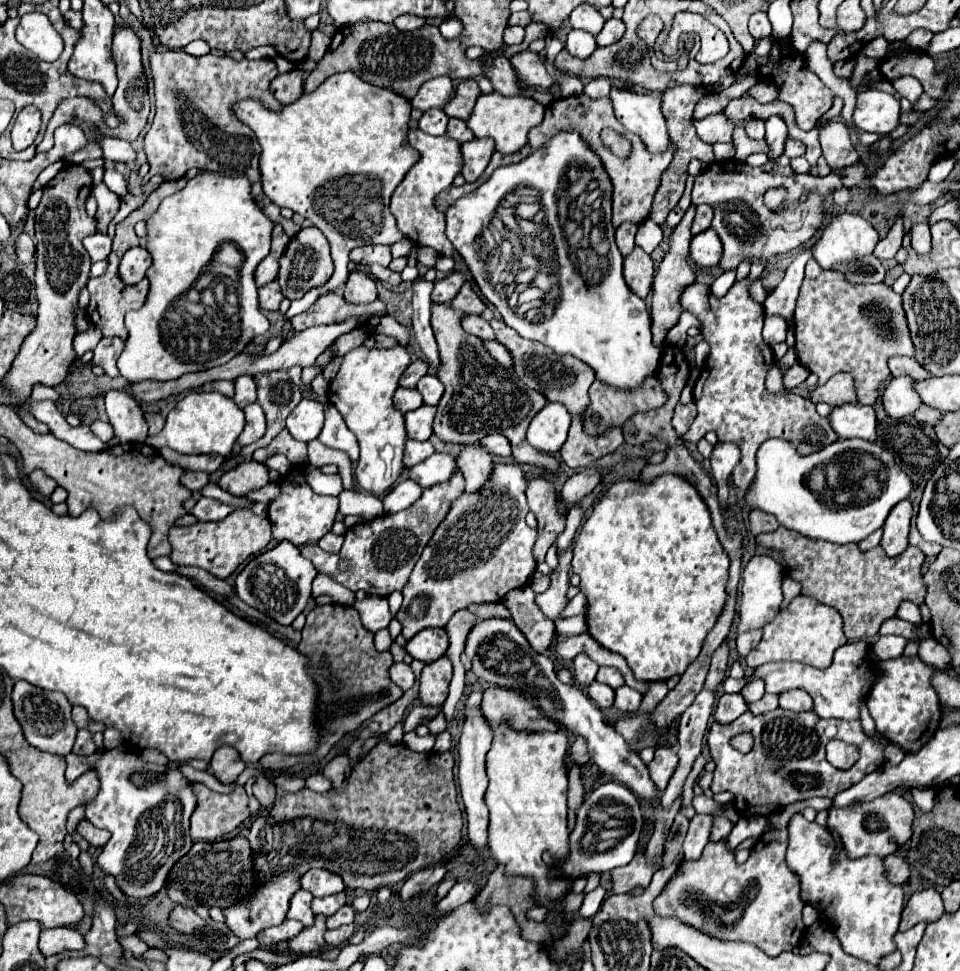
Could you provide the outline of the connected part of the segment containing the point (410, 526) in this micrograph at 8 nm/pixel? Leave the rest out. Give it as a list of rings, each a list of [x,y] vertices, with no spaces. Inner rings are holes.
[[[455,471],[449,481],[423,489],[421,497],[409,509],[399,511],[395,515],[381,515],[371,521],[361,521],[349,527],[339,553],[325,553],[319,545],[305,545],[301,553],[315,565],[317,571],[325,573],[343,587],[351,591],[363,589],[367,595],[387,597],[393,591],[401,591],[405,587],[421,551],[437,529],[437,523],[441,523],[445,511],[449,511],[449,503],[453,503],[453,499],[457,499],[461,491],[465,491],[465,481],[461,471]],[[341,559],[349,561],[347,571],[339,569]]]

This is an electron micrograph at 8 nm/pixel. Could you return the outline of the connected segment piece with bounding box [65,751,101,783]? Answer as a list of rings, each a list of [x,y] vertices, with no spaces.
[[[97,751],[95,755],[91,755],[91,757],[79,757],[79,755],[75,755],[75,753],[69,753],[65,759],[67,759],[67,771],[65,771],[65,779],[69,781],[69,783],[73,783],[79,775],[83,775],[85,771],[89,771],[89,767],[91,767],[91,763],[99,757],[99,753],[101,751]]]

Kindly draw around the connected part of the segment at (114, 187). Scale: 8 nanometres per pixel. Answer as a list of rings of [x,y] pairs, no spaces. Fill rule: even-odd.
[[[106,169],[103,183],[120,197],[123,197],[128,193],[127,181],[116,170],[111,171],[111,169]]]

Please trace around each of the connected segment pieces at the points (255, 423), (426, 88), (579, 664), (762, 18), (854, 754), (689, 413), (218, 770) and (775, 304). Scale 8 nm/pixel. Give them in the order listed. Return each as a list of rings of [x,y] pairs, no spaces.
[[[257,403],[247,405],[243,409],[243,413],[245,413],[245,429],[239,435],[237,443],[233,445],[233,455],[239,455],[245,445],[257,441],[265,433],[265,413],[261,411],[261,407]]]
[[[433,77],[429,81],[425,81],[417,95],[411,99],[411,105],[419,111],[429,111],[433,107],[445,107],[445,103],[451,99],[453,95],[453,83],[449,77]]]
[[[579,655],[575,661],[573,661],[573,681],[569,685],[573,687],[587,687],[593,679],[595,679],[595,673],[597,673],[599,665],[593,663],[589,657],[585,655]]]
[[[753,13],[749,19],[749,33],[753,35],[753,39],[763,39],[763,37],[771,37],[771,23],[767,19],[767,13]]]
[[[831,740],[826,745],[826,759],[838,769],[849,769],[859,758],[858,748],[840,740]]]
[[[687,403],[687,405],[677,405],[675,407],[675,417],[673,417],[673,427],[677,431],[677,435],[683,435],[689,425],[693,423],[695,419],[695,403]]]
[[[223,745],[213,753],[211,771],[221,783],[233,783],[245,771],[245,763],[239,757],[237,749]]]
[[[807,247],[787,269],[783,281],[773,289],[771,295],[767,295],[763,309],[767,315],[779,315],[783,317],[789,325],[793,323],[793,311],[795,311],[795,301],[797,293],[803,281],[803,269],[805,263],[811,259],[811,247]]]

